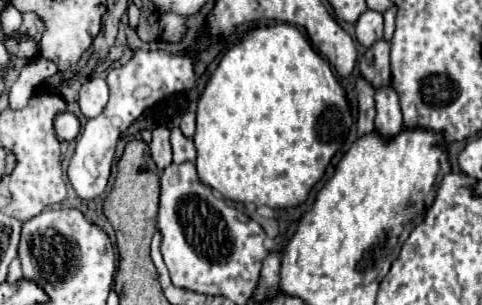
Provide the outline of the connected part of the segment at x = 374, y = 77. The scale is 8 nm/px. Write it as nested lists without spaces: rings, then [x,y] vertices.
[[[379,40],[375,42],[365,56],[359,60],[361,76],[375,88],[385,88],[387,80],[391,80],[391,68],[389,68],[389,42]]]

